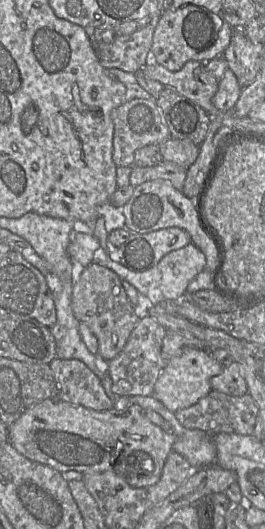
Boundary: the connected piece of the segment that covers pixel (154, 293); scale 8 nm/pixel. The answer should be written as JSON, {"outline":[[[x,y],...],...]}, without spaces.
{"outline":[[[191,242],[183,248],[168,253],[156,266],[143,272],[132,271],[109,257],[106,261],[106,267],[116,273],[121,281],[125,280],[133,285],[143,296],[144,302],[147,302],[149,305],[157,305],[160,302],[184,298],[187,294],[188,285],[205,266],[206,257],[204,253]]]}

